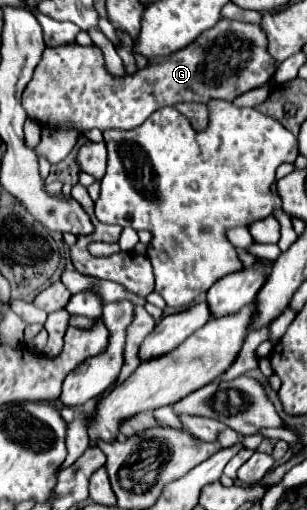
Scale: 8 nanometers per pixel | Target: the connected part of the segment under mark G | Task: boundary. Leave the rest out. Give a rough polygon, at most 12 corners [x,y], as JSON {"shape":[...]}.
{"shape":[[221,18],[113,78],[95,44],[45,48],[23,90],[47,128],[131,130],[163,106],[233,100],[277,66]]}

